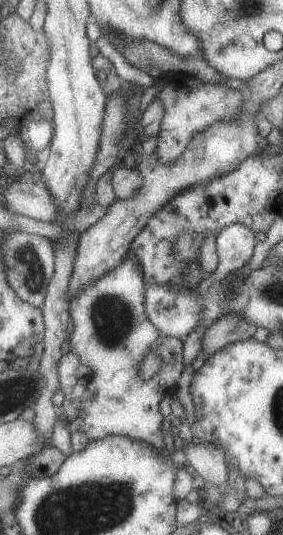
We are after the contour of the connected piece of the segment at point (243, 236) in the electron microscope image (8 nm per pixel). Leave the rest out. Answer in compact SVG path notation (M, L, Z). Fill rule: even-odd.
M231 224L220 232L215 240L220 259L216 271L218 282L221 283L230 273L244 268L252 260L255 244L254 231L244 224Z

